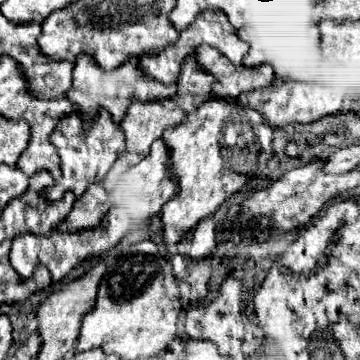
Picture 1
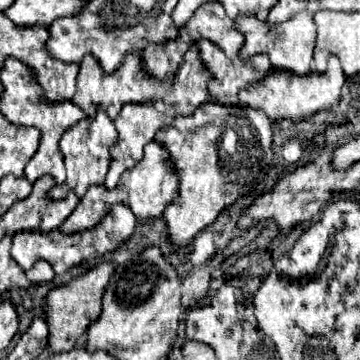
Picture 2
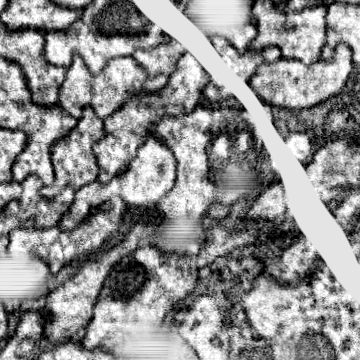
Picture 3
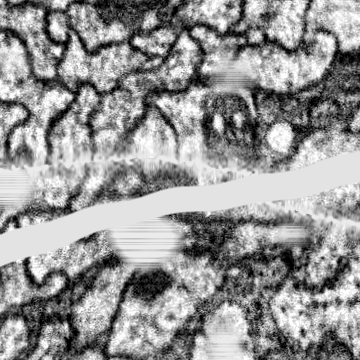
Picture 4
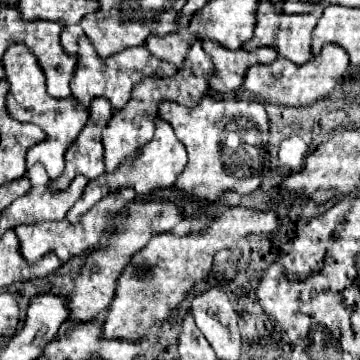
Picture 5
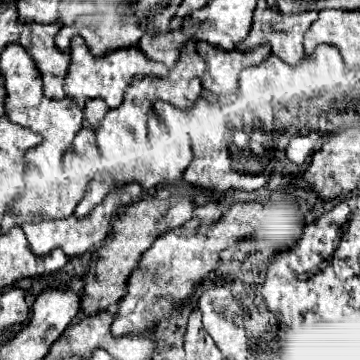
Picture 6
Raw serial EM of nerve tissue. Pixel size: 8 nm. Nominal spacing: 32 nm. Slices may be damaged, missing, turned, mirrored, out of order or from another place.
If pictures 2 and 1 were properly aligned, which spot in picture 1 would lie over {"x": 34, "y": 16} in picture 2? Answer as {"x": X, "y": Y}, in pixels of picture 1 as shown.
{"x": 30, "y": 13}

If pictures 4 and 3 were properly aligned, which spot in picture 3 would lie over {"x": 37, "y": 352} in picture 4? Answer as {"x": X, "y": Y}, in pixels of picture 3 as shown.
{"x": 17, "y": 337}

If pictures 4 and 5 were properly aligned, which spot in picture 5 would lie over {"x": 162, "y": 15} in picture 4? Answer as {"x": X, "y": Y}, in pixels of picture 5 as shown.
{"x": 177, "y": 22}

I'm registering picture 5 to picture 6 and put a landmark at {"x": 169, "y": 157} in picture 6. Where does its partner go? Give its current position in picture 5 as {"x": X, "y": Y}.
{"x": 164, "y": 162}

